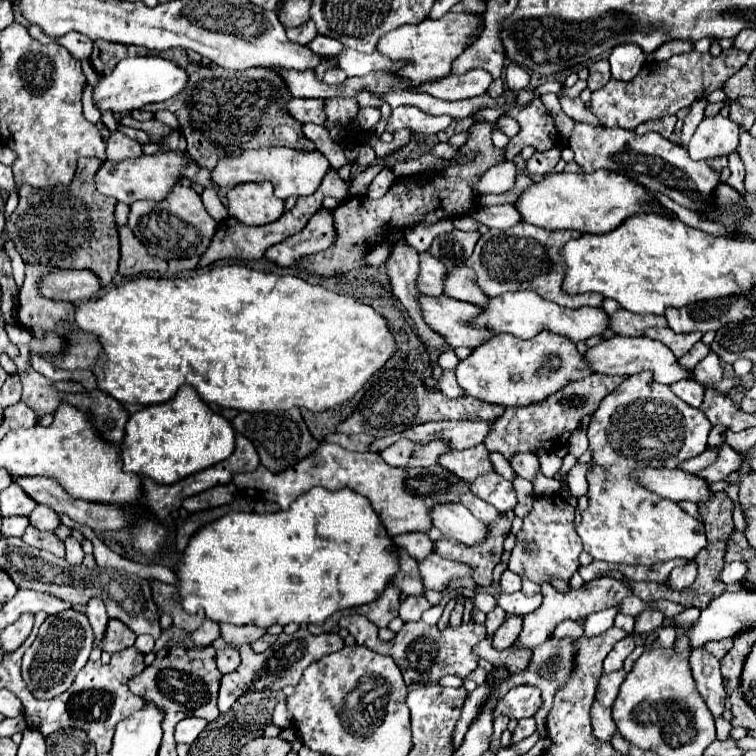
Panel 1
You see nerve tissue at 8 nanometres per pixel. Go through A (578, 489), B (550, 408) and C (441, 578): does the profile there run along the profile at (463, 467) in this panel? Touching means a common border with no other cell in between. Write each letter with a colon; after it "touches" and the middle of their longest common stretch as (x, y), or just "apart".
A: apart
B: touches (486, 447)
C: apart

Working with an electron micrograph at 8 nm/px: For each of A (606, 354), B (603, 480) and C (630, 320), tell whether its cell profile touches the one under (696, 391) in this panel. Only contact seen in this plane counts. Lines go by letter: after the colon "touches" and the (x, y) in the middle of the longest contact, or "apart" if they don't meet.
A: touches (679, 380)
B: touches (682, 399)
C: apart

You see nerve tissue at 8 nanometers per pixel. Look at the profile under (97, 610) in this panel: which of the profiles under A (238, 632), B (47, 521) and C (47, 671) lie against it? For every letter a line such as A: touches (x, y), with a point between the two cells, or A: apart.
A: apart
B: apart
C: touches (91, 629)

